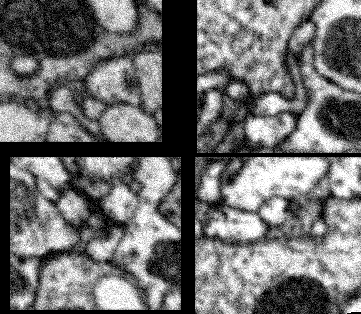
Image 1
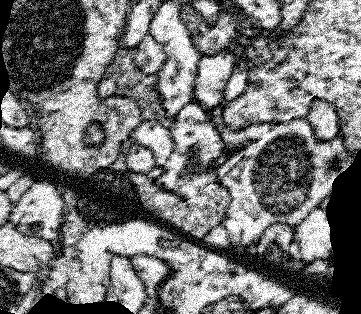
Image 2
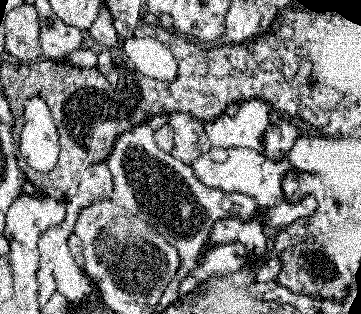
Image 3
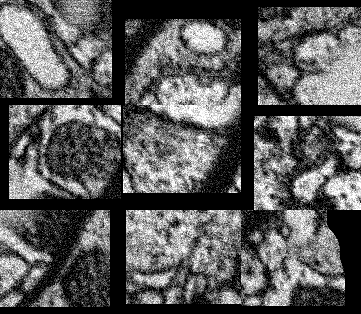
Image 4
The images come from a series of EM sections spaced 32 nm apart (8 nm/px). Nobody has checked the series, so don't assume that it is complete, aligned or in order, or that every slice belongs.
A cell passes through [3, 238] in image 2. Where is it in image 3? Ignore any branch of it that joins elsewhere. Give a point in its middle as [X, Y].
[22, 24]

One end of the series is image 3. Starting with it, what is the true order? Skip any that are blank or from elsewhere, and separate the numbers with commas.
3, 4, 1, 2

